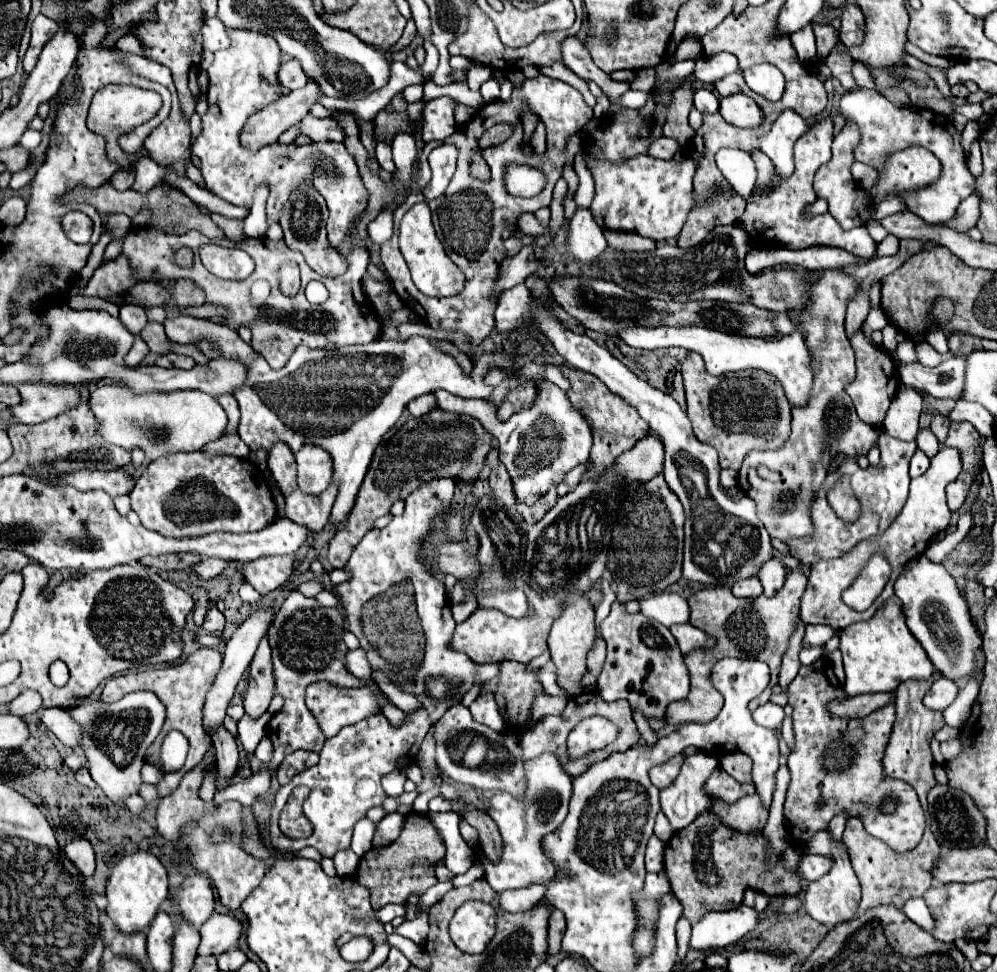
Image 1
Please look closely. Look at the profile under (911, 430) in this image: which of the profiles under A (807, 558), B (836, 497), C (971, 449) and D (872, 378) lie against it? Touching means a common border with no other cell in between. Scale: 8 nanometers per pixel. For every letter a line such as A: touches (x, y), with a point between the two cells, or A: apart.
A: touches (896, 437)
B: apart
C: apart
D: touches (889, 408)

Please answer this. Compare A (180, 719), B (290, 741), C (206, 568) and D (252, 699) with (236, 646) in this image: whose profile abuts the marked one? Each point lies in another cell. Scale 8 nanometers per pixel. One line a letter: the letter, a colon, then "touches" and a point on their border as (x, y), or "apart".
A: touches (204, 700)
B: touches (270, 625)
C: apart
D: touches (255, 652)

